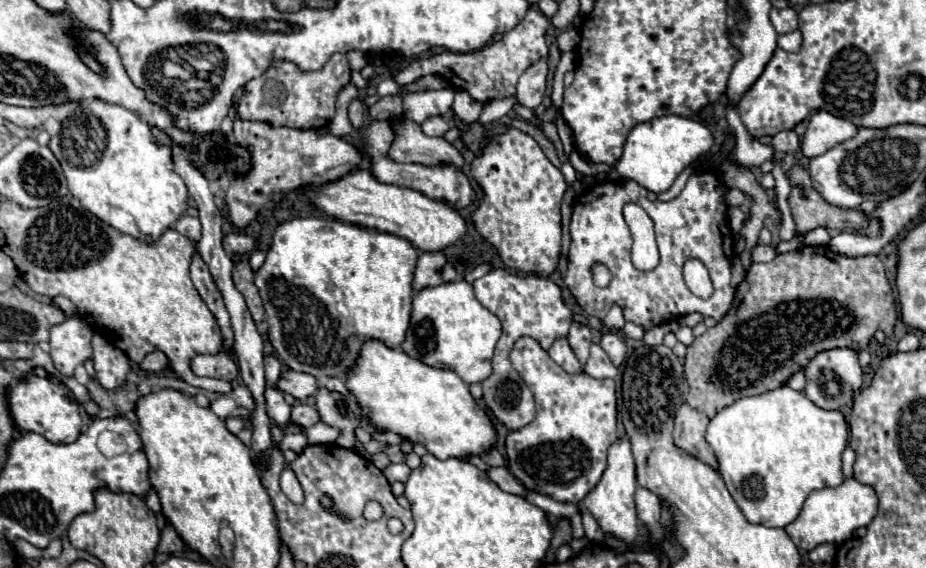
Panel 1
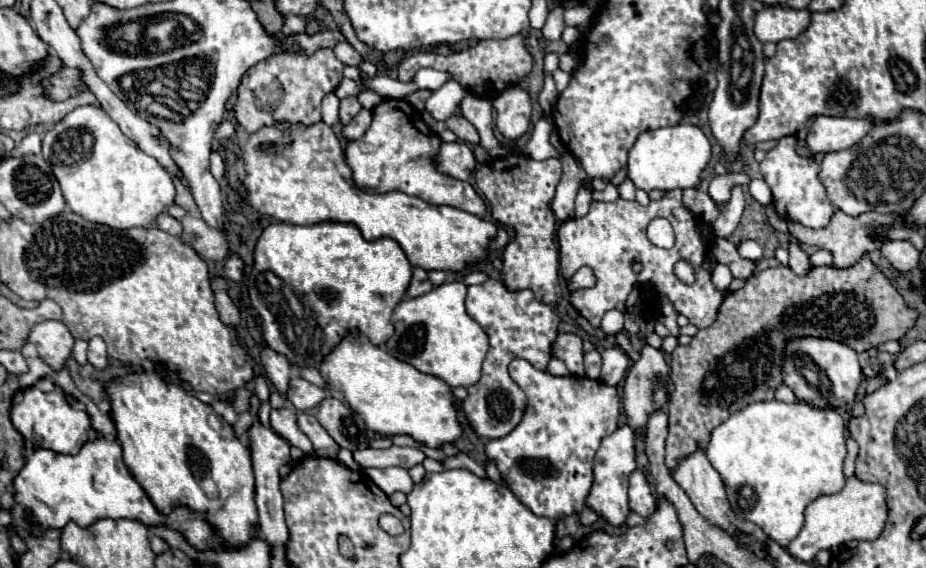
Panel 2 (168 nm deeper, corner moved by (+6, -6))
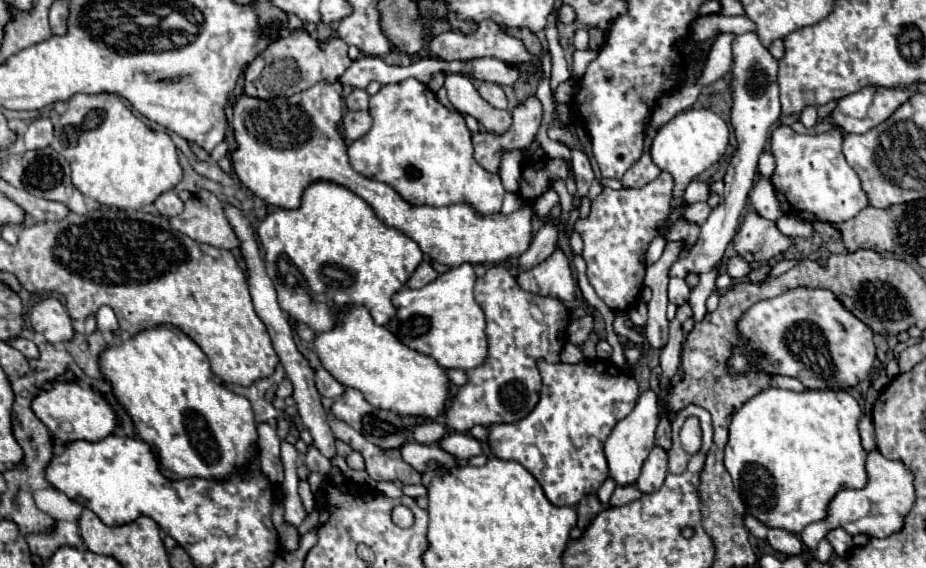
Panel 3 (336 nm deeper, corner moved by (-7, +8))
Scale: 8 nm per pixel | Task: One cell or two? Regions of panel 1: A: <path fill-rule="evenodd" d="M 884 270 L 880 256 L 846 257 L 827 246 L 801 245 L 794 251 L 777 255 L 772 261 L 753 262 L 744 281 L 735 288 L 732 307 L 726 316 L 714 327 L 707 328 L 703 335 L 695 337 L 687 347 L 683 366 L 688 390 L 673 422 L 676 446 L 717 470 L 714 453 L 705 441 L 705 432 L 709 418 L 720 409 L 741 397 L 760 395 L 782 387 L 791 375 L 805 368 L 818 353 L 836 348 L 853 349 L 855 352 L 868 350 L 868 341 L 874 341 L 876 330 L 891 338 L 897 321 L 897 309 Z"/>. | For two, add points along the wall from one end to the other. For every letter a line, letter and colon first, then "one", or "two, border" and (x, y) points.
A: two, border (684, 401), (693, 408), (700, 410), (708, 418)

